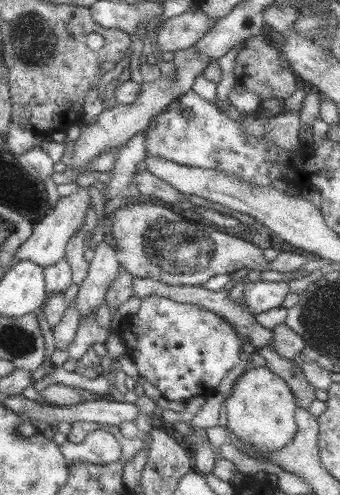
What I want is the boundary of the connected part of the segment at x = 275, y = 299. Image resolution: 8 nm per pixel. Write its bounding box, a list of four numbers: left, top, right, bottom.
[241,280,287,315]

